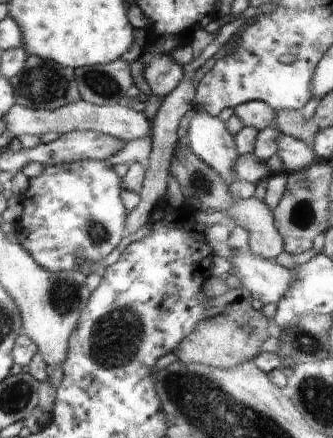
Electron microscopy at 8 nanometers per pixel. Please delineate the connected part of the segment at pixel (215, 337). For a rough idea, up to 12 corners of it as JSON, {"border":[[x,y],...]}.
{"border":[[242,287],[207,297],[177,360],[251,362],[270,321]]}

